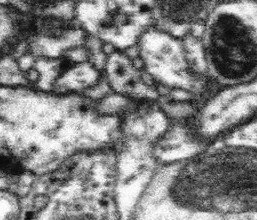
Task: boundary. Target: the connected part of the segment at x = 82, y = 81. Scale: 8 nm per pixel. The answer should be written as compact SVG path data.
M88 62L68 63L53 79L55 92L75 92L91 88L104 79L101 73Z

